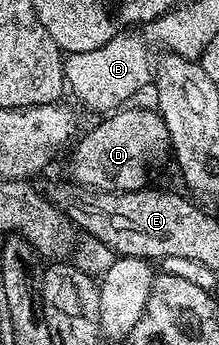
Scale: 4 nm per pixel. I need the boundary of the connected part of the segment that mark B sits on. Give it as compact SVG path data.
M117 35L109 39L101 47L84 53L69 53L63 58L63 74L67 80L66 88L83 105L96 109L99 115L107 115L120 107L126 106L130 97L135 97L143 88L150 86L153 81L153 59L147 54L147 45L139 37L123 37Z

